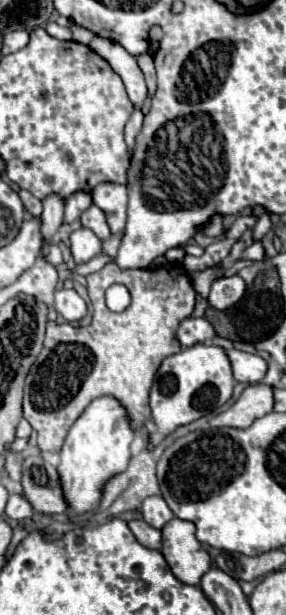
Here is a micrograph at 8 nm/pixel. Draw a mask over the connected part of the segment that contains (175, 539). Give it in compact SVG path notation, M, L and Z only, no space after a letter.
M173 517L161 529L161 553L167 559L173 575L189 585L199 585L199 577L209 571L211 557L195 537L191 521Z

